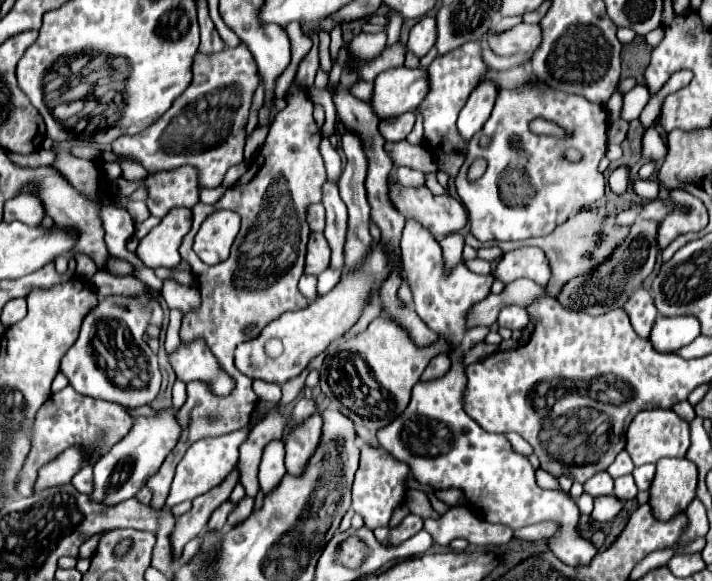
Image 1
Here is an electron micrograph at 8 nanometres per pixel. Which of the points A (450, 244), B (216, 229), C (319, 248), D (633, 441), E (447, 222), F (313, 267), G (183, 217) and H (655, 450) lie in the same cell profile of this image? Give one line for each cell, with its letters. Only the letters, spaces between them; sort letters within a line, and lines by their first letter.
A
B
C F
D H
E
G

